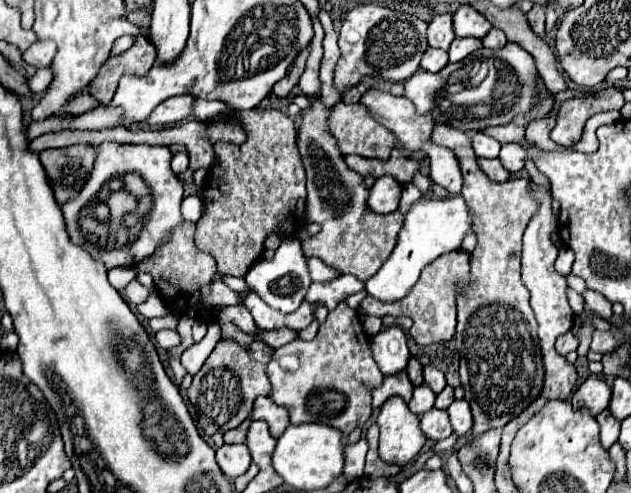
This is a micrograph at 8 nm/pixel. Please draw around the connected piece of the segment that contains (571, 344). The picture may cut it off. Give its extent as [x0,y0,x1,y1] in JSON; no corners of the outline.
[555,332,579,356]

